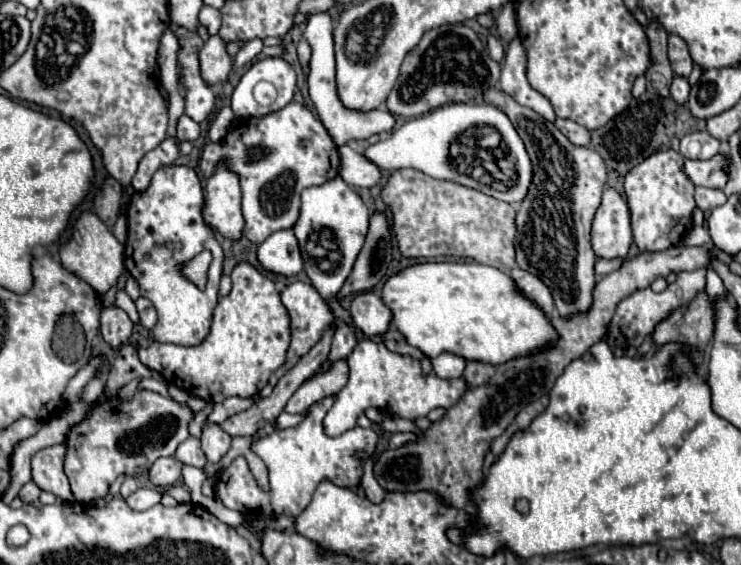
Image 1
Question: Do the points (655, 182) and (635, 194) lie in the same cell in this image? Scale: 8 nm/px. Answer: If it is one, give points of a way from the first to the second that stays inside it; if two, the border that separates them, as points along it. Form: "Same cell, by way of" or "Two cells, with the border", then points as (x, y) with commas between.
Same cell, by way of (652, 189)

